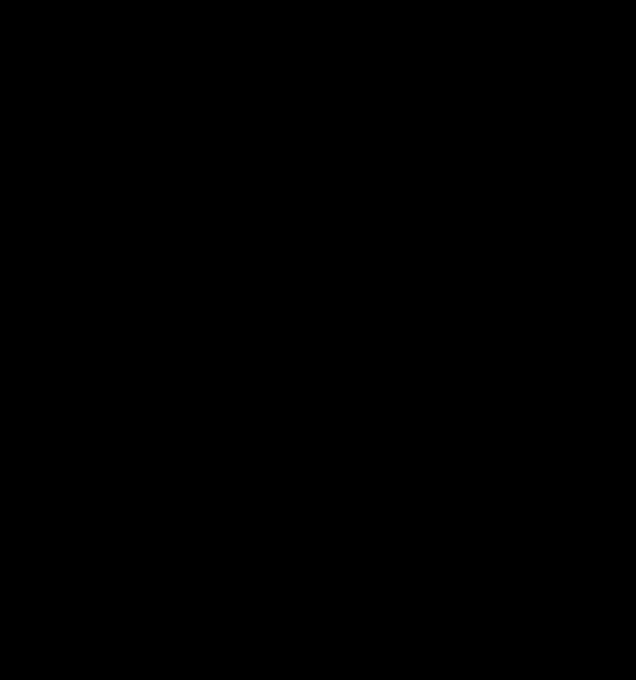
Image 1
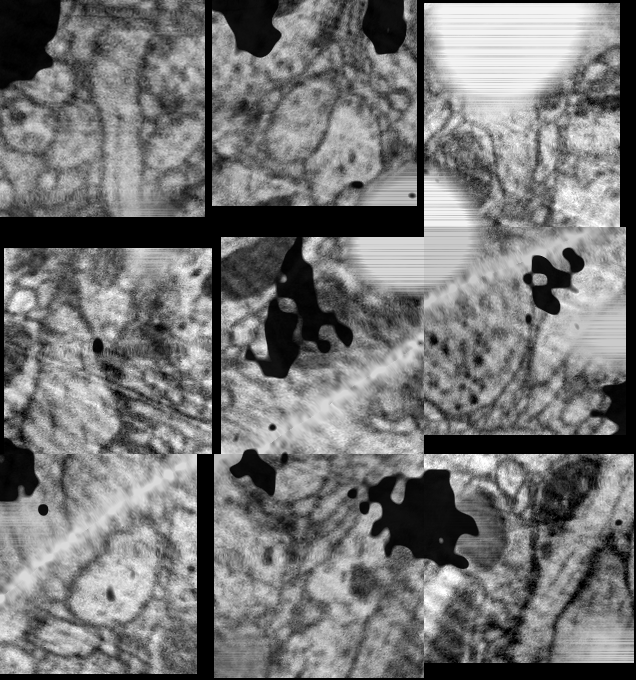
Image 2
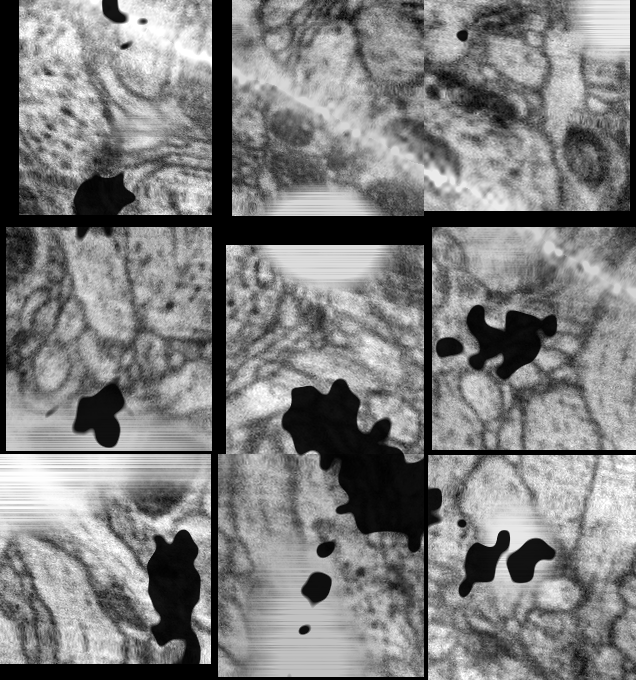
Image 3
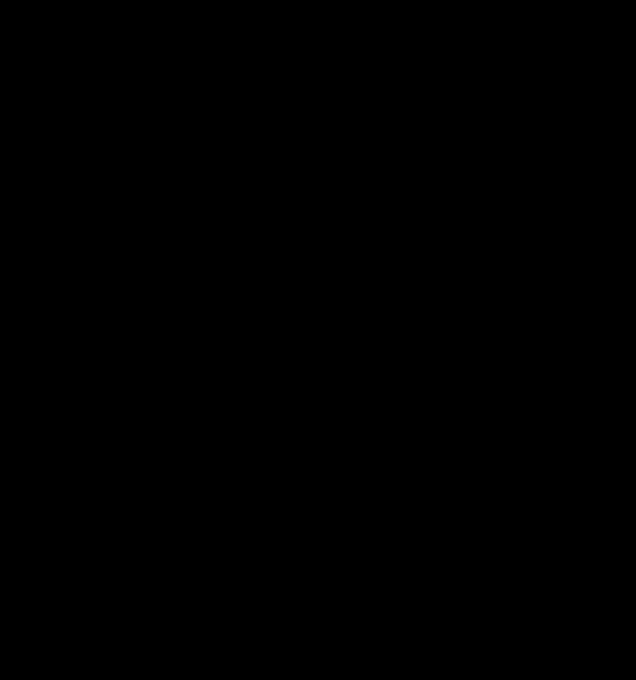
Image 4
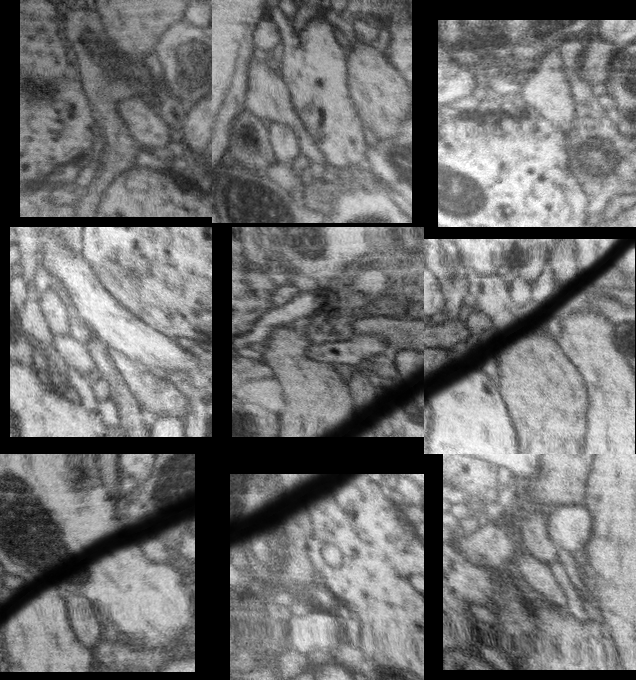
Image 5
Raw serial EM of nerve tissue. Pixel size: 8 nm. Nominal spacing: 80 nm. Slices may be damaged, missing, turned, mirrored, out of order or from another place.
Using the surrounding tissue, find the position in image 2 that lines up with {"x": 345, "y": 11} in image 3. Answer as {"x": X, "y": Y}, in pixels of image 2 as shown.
{"x": 339, "y": 85}

